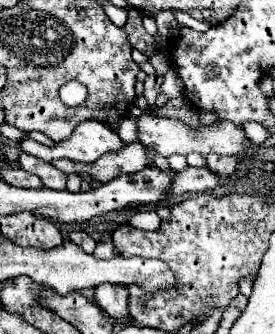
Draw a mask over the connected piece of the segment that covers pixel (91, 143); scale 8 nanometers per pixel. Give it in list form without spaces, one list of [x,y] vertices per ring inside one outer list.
[[[97,120],[79,122],[67,140],[57,142],[53,147],[43,146],[41,152],[39,142],[34,140],[21,142],[21,150],[39,156],[45,162],[53,162],[57,158],[69,158],[85,164],[93,164],[105,152],[119,150],[121,146],[123,142],[117,136],[117,132],[111,132],[111,128],[99,124]]]

